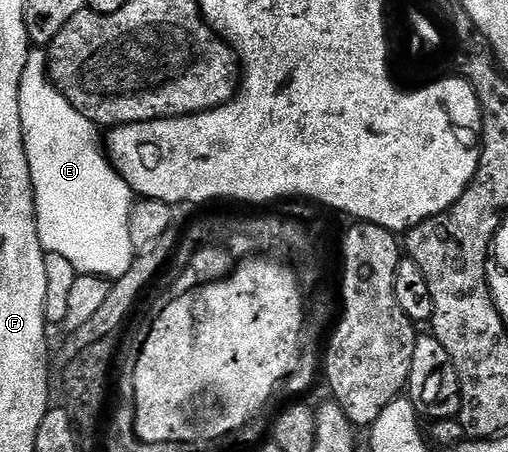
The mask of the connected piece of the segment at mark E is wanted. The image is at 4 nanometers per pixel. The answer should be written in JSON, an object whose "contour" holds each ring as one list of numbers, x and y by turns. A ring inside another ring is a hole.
{"contour":[[32,49,29,61,25,61,25,73,21,73,21,125,25,153,29,157,29,169,35,190,35,212,41,245,48,255,60,255,73,265,80,275,100,275,114,281,129,273,137,248,129,237,129,217,133,206,131,187,115,172,115,166,107,158,101,146,101,131,89,121,51,83,47,74,47,53]]}

